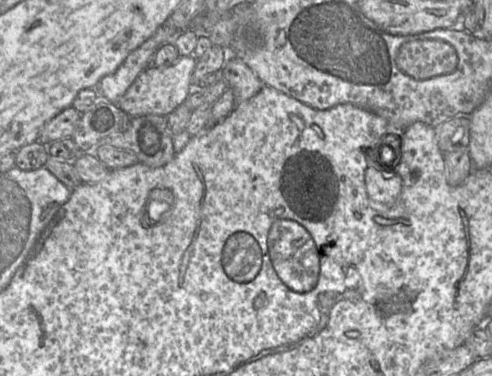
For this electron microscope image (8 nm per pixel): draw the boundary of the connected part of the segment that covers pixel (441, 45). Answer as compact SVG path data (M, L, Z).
M442 40L404 43L396 59L399 69L415 80L426 80L453 72L458 64L454 47Z

